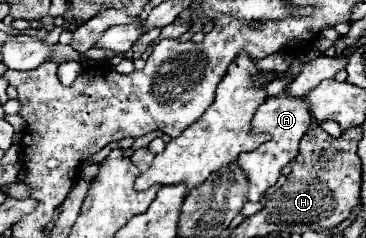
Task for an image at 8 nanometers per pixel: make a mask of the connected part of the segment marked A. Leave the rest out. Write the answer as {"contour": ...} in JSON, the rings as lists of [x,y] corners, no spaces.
{"contour":[[[285,94],[267,98],[255,112],[251,122],[251,132],[265,132],[269,134],[269,140],[263,142],[259,148],[245,152],[237,158],[237,166],[245,172],[249,188],[247,188],[247,200],[259,202],[263,194],[277,182],[281,168],[289,164],[289,160],[299,150],[299,140],[305,136],[307,128],[311,124],[311,116],[307,116],[307,104],[303,104],[303,98],[291,98]]]}

